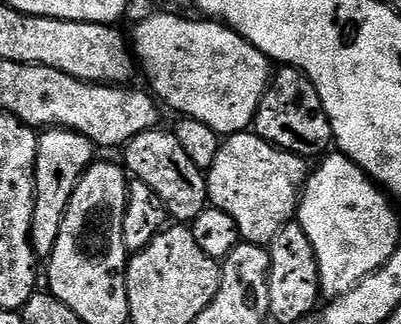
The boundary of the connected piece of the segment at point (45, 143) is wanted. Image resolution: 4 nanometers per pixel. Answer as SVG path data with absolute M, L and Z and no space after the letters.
M47 128L39 134L35 161L35 207L31 225L31 247L40 259L50 259L57 244L57 236L61 236L61 220L69 208L69 200L81 176L96 158L96 146L77 132Z

